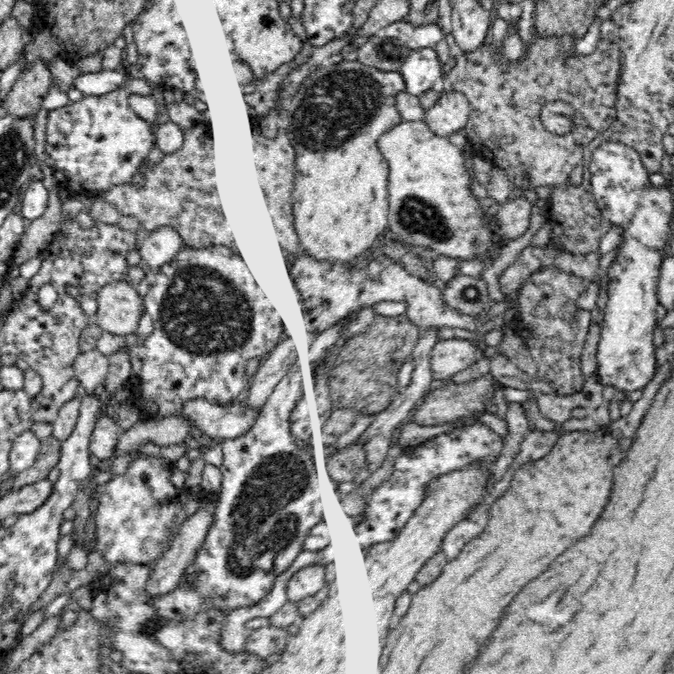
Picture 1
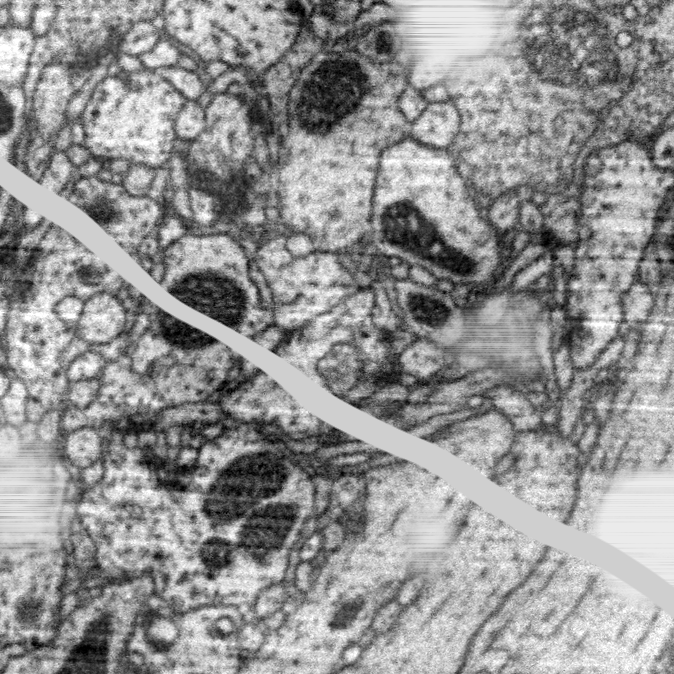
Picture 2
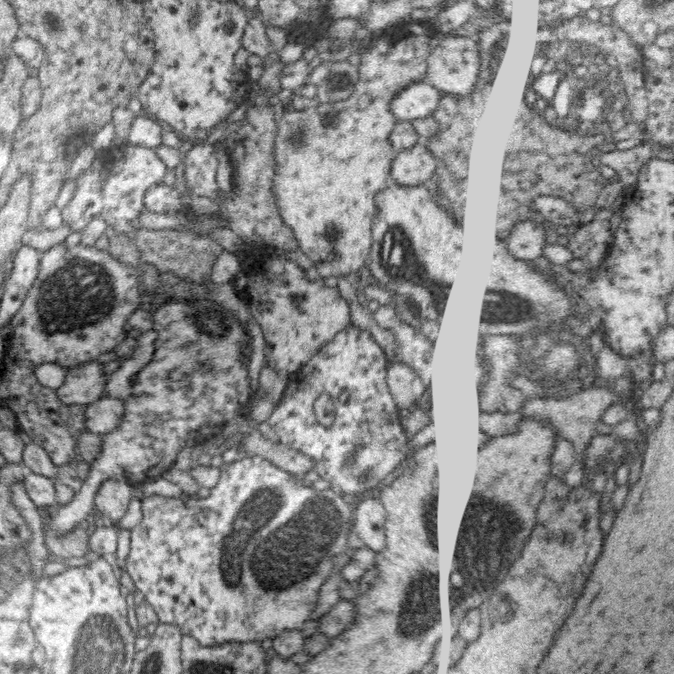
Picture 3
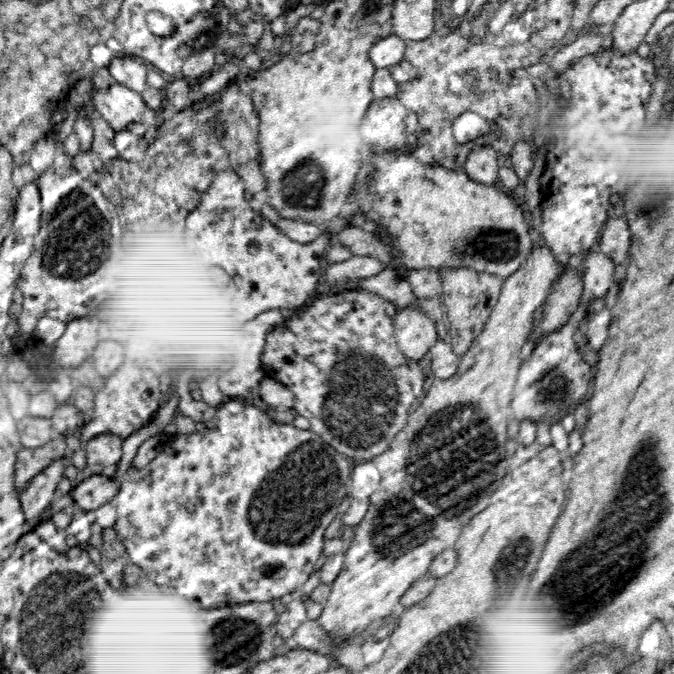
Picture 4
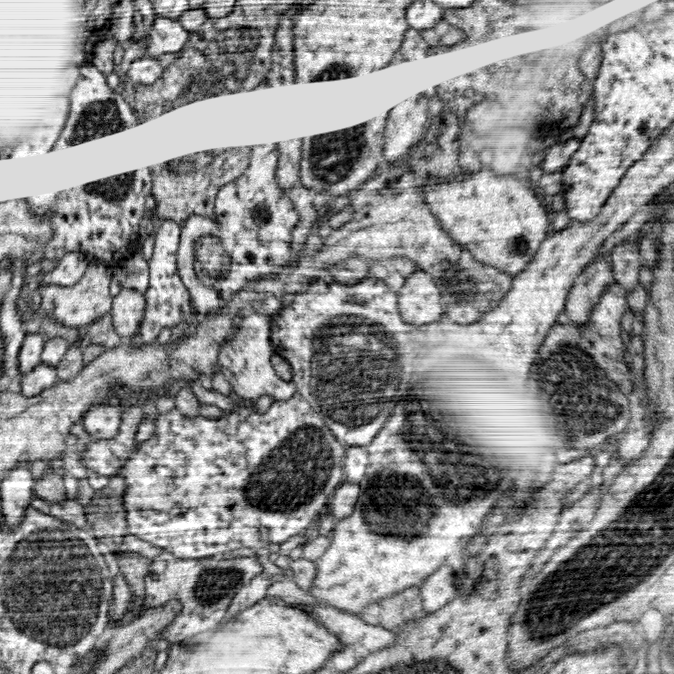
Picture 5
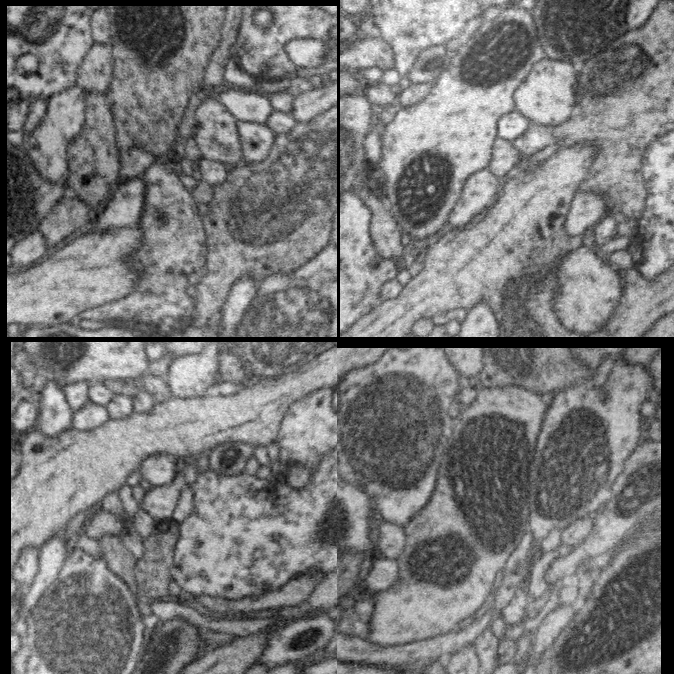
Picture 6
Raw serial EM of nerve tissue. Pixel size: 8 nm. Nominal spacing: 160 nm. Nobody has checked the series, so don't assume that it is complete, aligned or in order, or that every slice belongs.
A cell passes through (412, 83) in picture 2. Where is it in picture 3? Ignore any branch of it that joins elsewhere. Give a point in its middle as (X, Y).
(415, 102)

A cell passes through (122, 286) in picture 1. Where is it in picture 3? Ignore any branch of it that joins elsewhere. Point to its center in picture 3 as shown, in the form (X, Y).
(86, 385)

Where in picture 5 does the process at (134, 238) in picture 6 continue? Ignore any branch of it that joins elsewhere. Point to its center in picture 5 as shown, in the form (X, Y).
(3, 231)

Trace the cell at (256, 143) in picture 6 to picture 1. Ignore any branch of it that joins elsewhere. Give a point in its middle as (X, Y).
(98, 143)

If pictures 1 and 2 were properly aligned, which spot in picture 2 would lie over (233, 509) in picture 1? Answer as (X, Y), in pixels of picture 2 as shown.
(211, 503)

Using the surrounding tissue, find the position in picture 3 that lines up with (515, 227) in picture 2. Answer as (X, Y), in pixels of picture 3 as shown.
(526, 264)

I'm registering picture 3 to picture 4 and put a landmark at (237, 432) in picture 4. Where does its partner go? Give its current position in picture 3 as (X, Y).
(245, 488)

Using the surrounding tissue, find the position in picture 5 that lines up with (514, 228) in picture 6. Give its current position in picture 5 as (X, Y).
(450, 166)

